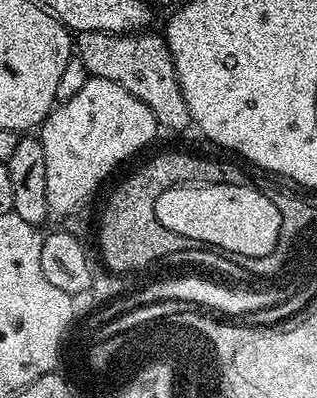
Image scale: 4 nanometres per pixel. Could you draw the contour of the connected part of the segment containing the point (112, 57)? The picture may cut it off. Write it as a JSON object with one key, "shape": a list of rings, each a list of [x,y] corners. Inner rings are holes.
{"shape":[[[84,32],[76,38],[76,57],[88,68],[91,78],[103,78],[120,84],[120,88],[128,88],[132,96],[136,96],[158,117],[163,127],[171,126],[174,130],[182,130],[191,125],[188,104],[184,100],[184,92],[178,83],[174,61],[166,39],[161,33],[127,32],[125,34],[109,34],[108,32]]]}

